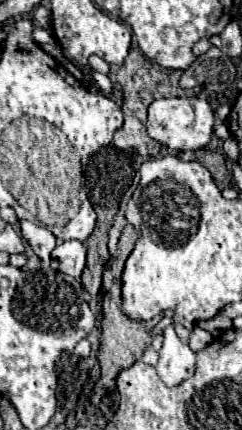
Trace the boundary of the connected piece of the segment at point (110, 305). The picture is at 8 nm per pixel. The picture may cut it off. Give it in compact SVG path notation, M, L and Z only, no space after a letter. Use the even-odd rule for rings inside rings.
M116 280L112 284L112 288L102 298L102 338L100 338L100 356L98 356L98 362L100 362L100 368L102 368L100 384L104 388L112 390L116 386L118 372L124 370L124 368L130 368L142 356L142 352L150 346L150 342L152 342L150 332L138 320L130 320L122 312L120 282Z

